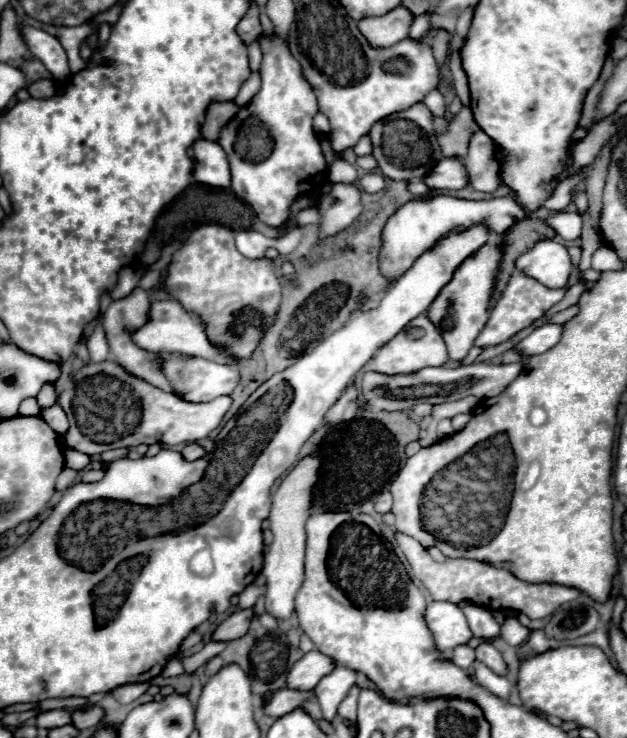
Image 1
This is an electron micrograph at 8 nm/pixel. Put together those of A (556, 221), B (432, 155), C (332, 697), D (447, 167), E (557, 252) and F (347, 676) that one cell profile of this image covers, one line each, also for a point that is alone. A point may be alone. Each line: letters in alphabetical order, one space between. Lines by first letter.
A
B
C F
D
E

